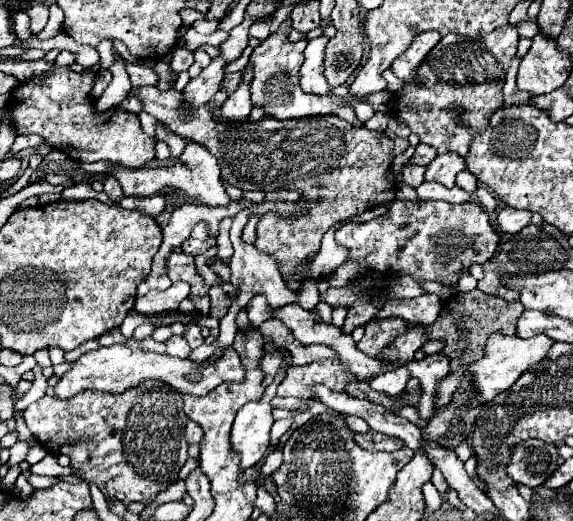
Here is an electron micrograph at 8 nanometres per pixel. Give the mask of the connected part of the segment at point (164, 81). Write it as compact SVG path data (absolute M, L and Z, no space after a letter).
M157 61L157 63L155 63L155 67L153 67L153 71L155 71L155 73L157 73L157 77L159 77L159 83L157 83L157 87L159 87L161 91L167 91L167 89L171 89L175 73L171 71L169 63L167 63L167 61Z

